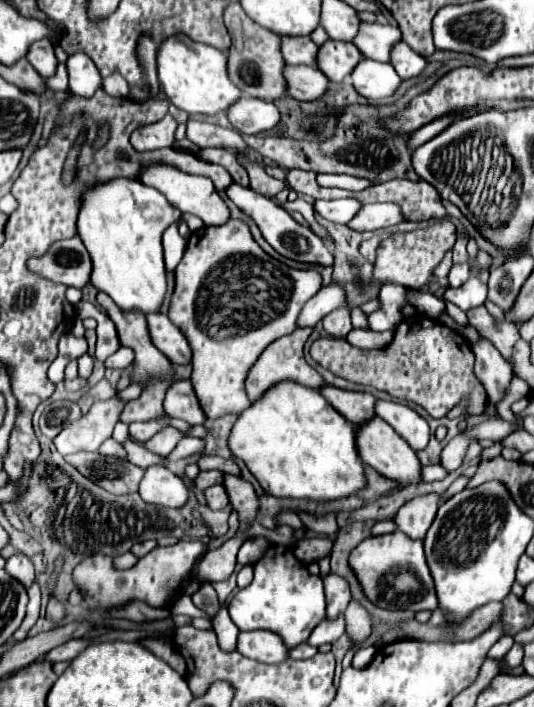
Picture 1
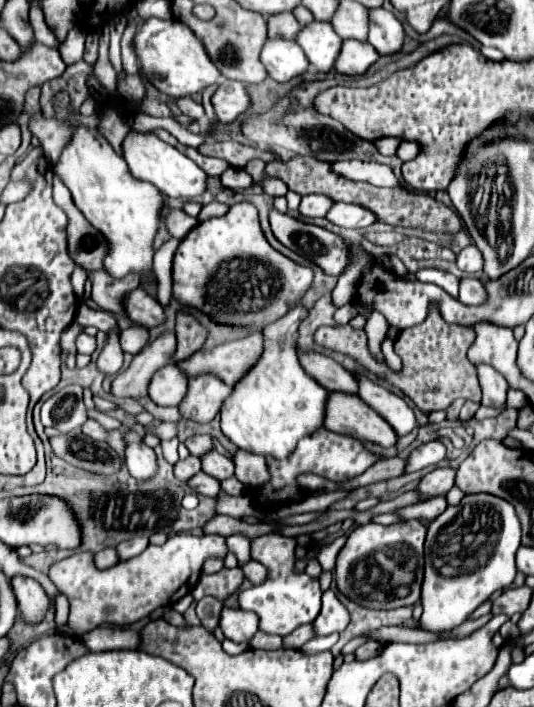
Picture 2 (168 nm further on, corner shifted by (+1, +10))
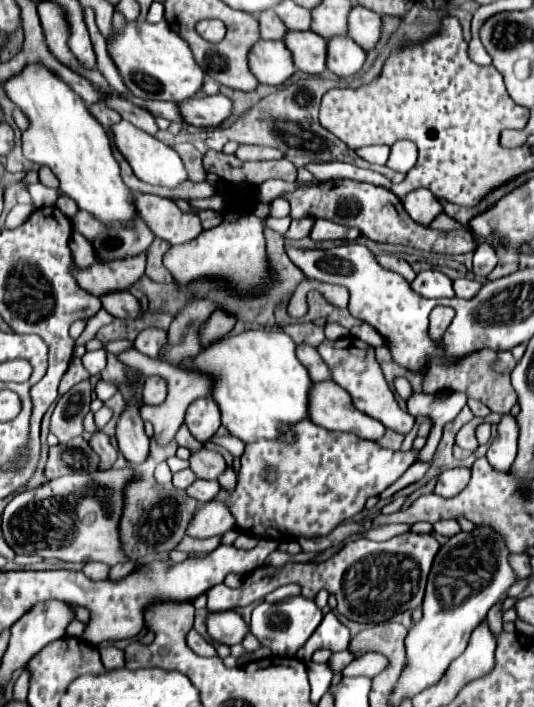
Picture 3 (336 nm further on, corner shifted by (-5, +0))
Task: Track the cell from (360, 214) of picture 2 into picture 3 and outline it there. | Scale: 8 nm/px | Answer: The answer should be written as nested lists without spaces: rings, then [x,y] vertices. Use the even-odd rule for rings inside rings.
[[[315,220],[315,226],[311,230],[313,240],[357,240],[361,232],[357,228],[347,228],[337,222],[327,222],[327,220]]]

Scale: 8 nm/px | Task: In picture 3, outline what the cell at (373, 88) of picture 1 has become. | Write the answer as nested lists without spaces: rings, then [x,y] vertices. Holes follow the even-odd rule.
[[[349,36],[347,38],[331,38],[327,52],[327,68],[339,78],[355,76],[365,64],[365,50],[359,48]]]

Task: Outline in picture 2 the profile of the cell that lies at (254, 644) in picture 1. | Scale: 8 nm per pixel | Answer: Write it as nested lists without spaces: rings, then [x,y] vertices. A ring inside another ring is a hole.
[[[223,606],[219,628],[223,630],[225,638],[233,642],[249,642],[251,636],[259,630],[259,618],[253,616],[253,612]]]

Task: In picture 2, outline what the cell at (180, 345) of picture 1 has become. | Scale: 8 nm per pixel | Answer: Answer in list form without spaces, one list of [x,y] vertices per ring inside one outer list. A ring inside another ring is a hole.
[[[135,288],[129,296],[125,296],[125,314],[129,320],[145,328],[153,328],[165,320],[163,306],[143,288]]]

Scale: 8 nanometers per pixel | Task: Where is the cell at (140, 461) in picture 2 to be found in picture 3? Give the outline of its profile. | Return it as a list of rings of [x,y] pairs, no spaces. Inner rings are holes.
[[[135,402],[127,404],[117,422],[117,442],[129,464],[139,466],[149,458],[149,436],[143,430],[143,420],[139,418],[139,406]]]

